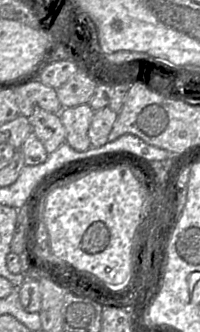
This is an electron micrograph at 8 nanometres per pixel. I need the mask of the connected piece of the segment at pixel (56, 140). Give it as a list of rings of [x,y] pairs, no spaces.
[[[35,108],[28,119],[31,124],[31,130],[48,154],[54,152],[66,142],[66,130],[59,114],[53,114],[42,108]]]

